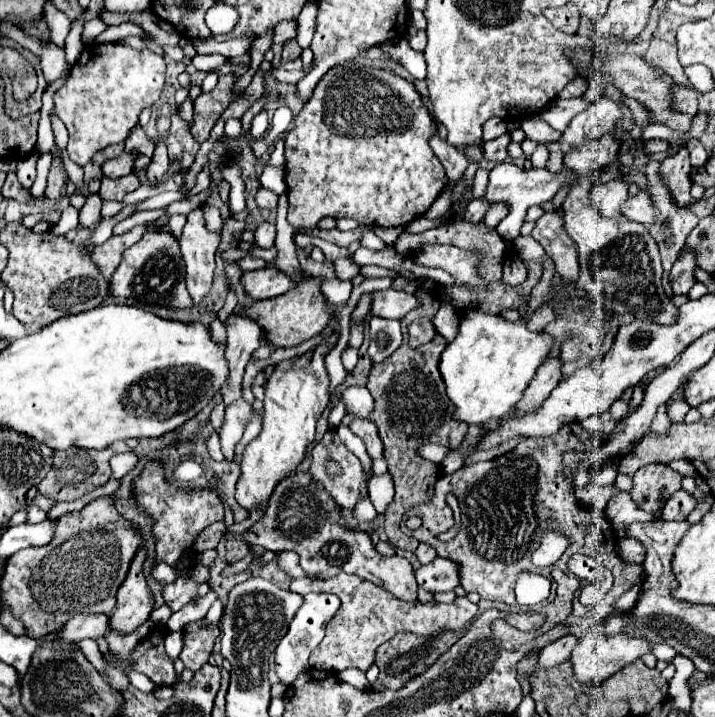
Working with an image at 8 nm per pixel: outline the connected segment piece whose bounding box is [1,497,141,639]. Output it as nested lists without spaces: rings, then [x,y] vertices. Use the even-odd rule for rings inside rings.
[[[101,497],[97,501],[91,501],[83,511],[59,517],[55,539],[49,545],[17,551],[7,559],[1,577],[1,601],[11,607],[15,619],[19,619],[27,627],[29,637],[35,639],[51,631],[57,631],[59,627],[63,627],[67,619],[79,613],[111,615],[115,607],[117,589],[123,583],[139,545],[141,545],[139,533],[127,527],[123,517],[115,511],[111,497]]]

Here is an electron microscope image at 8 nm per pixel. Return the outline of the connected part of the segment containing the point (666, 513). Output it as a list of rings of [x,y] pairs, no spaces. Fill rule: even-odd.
[[[683,489],[677,491],[675,495],[671,495],[671,499],[665,503],[661,517],[663,521],[685,521],[687,515],[697,507],[697,501],[691,499],[691,495],[687,495]]]

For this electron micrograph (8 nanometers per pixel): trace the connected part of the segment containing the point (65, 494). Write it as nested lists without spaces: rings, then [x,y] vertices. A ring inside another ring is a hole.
[[[123,441],[113,443],[101,451],[95,449],[69,449],[69,451],[55,451],[55,463],[49,475],[41,481],[41,493],[55,499],[55,501],[73,501],[77,497],[83,497],[97,485],[107,483],[109,479],[109,459],[115,453],[123,451]]]

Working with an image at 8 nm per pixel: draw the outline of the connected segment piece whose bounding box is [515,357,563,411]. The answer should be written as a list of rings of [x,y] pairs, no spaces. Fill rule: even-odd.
[[[549,357],[543,361],[543,367],[539,367],[535,379],[531,379],[523,399],[517,403],[515,411],[533,411],[535,407],[539,407],[539,403],[543,403],[543,399],[547,399],[547,395],[557,387],[559,379],[561,379],[561,367],[563,361],[559,357]]]

